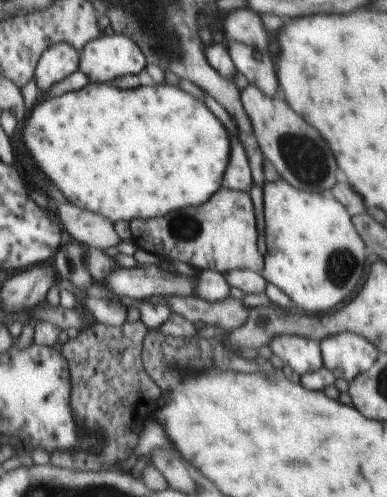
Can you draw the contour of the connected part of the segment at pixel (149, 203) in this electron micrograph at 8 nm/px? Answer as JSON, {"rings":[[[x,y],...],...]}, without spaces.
{"rings":[[[88,82],[78,92],[68,92],[68,94],[62,94],[58,98],[52,96],[48,100],[45,99],[44,102],[40,102],[38,106],[34,106],[30,116],[28,116],[28,120],[26,120],[22,140],[24,140],[24,144],[28,148],[34,164],[38,166],[38,170],[64,194],[64,198],[68,202],[72,202],[78,208],[108,216],[112,222],[116,222],[116,220],[128,222],[134,220],[134,218],[142,218],[142,220],[156,218],[156,216],[164,216],[168,210],[206,203],[206,200],[220,188],[224,170],[227,170],[226,164],[230,162],[228,158],[230,158],[231,150],[236,145],[229,136],[228,131],[224,130],[224,126],[220,124],[220,120],[214,118],[214,114],[206,108],[206,104],[202,102],[202,99],[198,100],[198,98],[182,92],[177,86],[154,84],[152,86],[140,85],[138,88],[133,89],[121,89],[114,84],[97,82],[92,82],[92,84]]]}

